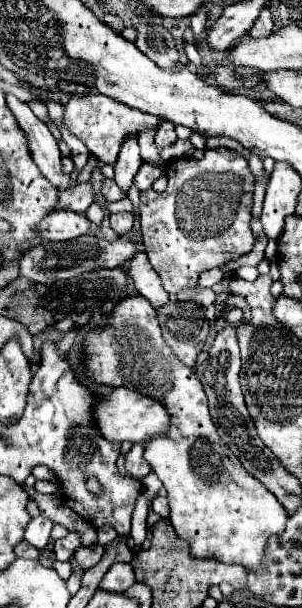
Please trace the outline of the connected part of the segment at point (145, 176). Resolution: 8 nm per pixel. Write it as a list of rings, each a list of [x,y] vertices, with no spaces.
[[[143,163],[141,169],[137,171],[135,175],[135,185],[139,187],[139,191],[145,191],[145,189],[151,189],[153,181],[157,181],[161,175],[163,175],[163,167],[157,167],[153,163]]]

